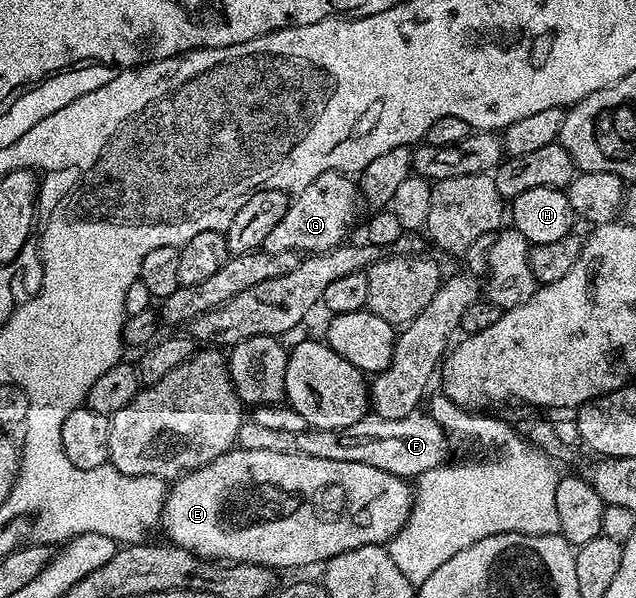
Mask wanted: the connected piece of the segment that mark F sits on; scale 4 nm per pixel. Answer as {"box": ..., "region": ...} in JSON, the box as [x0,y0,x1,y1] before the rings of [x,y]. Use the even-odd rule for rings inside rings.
{"box":[237,411,450,479],"region":[[[415,411],[406,418],[386,419],[369,415],[342,429],[313,429],[302,432],[267,430],[250,420],[239,427],[237,446],[244,450],[280,451],[290,455],[313,455],[318,459],[333,459],[344,463],[366,463],[378,471],[390,471],[405,479],[417,479],[423,472],[445,464],[450,434],[427,412]]]}

